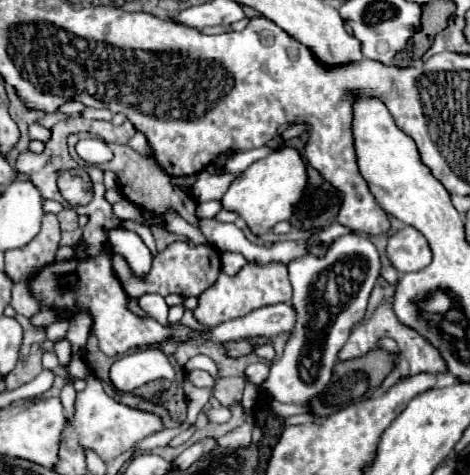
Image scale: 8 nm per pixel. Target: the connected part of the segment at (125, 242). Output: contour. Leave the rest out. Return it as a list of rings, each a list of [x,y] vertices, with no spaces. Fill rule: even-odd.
[[[113,229],[109,233],[109,245],[115,255],[121,255],[127,261],[127,265],[129,265],[131,273],[135,273],[135,277],[143,277],[143,273],[149,273],[151,253],[135,231]]]

